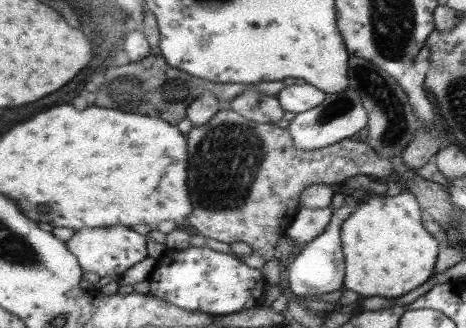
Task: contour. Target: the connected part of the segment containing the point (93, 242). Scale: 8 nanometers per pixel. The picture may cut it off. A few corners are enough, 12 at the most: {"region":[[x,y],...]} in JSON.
{"region":[[125,225],[68,242],[85,271],[119,279],[149,258],[149,237]]}

